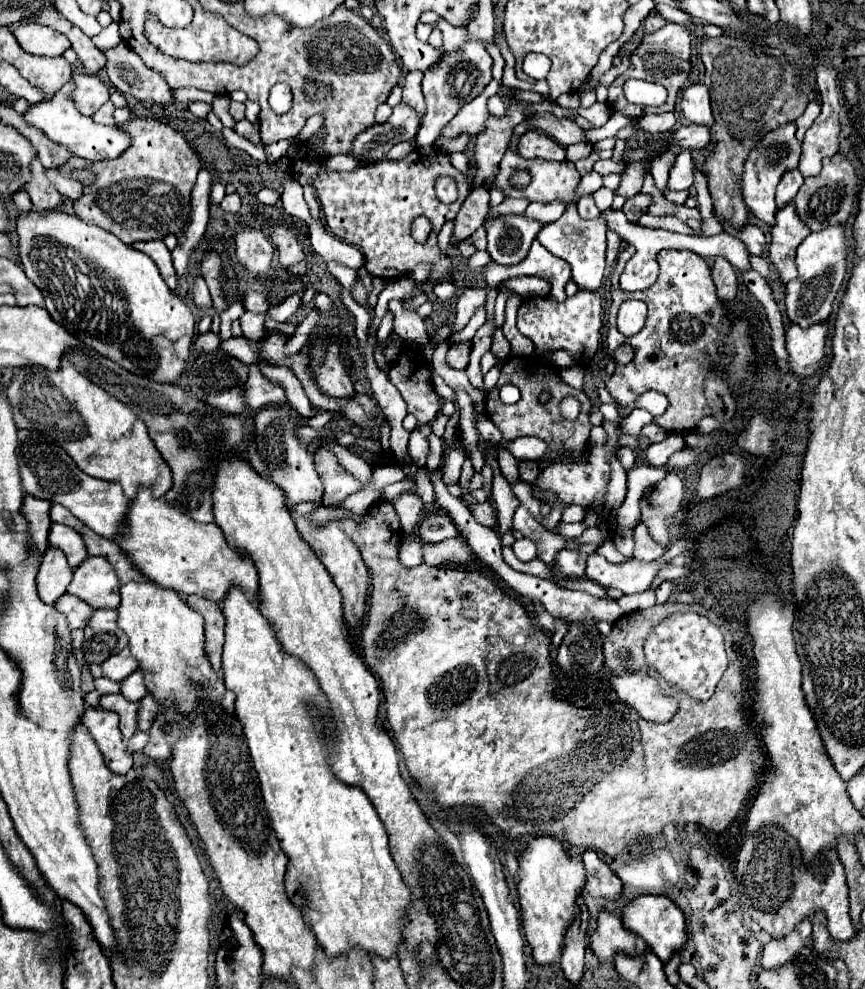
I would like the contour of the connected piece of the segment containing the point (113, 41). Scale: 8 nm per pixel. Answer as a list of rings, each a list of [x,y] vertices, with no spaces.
[[[117,22],[116,24],[117,27],[114,28],[117,33],[100,33],[97,36],[92,37],[92,41],[98,48],[110,49],[122,41],[119,34],[119,23]]]

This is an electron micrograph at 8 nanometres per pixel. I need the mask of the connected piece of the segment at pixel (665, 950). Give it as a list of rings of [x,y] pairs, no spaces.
[[[638,896],[622,912],[622,924],[626,930],[640,936],[648,948],[666,964],[674,954],[682,952],[686,946],[686,924],[684,914],[664,896]]]

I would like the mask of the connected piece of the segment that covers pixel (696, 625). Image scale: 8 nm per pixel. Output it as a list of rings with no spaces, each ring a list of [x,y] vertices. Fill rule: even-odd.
[[[694,612],[672,614],[662,620],[648,636],[644,654],[650,668],[658,670],[666,682],[678,686],[682,692],[696,700],[708,700],[714,694],[714,688],[720,682],[724,670],[728,668],[724,634],[706,616]]]

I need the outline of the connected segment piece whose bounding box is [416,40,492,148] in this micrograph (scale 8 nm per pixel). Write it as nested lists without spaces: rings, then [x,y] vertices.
[[[468,40],[460,50],[450,54],[444,52],[444,64],[440,64],[440,68],[432,68],[432,72],[426,72],[422,78],[426,114],[416,134],[418,146],[424,146],[424,148],[434,146],[434,140],[442,134],[444,126],[456,116],[456,112],[464,104],[468,104],[468,100],[476,98],[484,90],[484,86],[490,82],[490,76],[492,76],[492,56],[484,50],[480,42]]]

